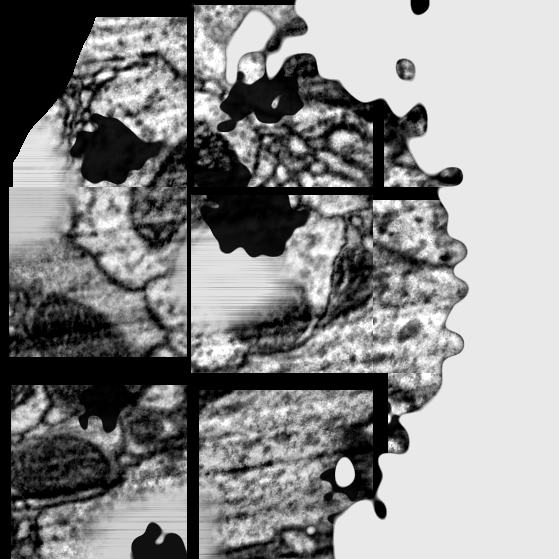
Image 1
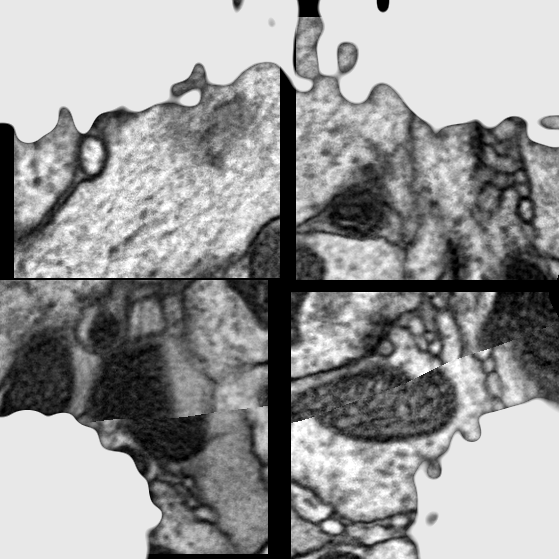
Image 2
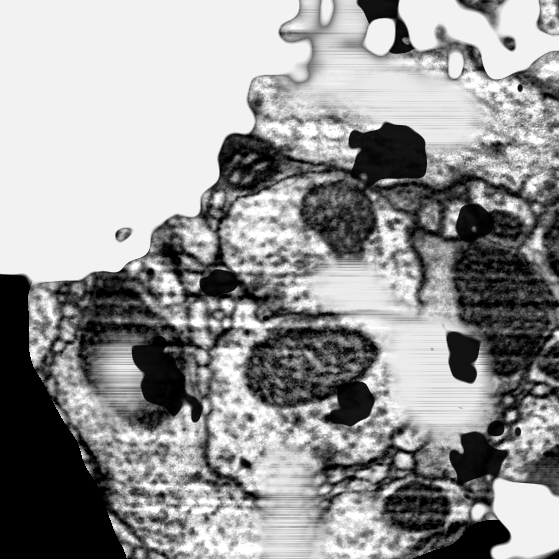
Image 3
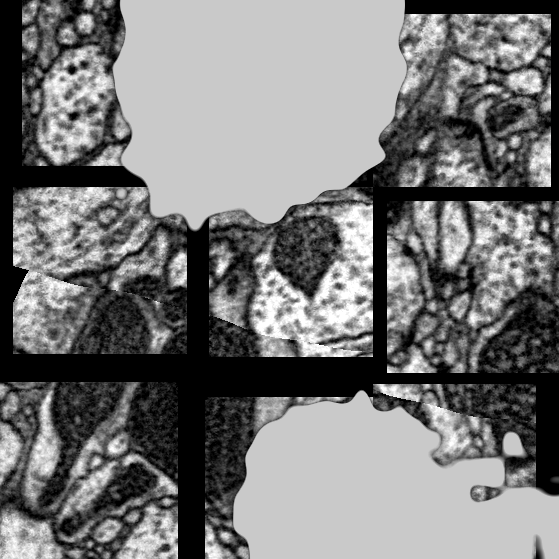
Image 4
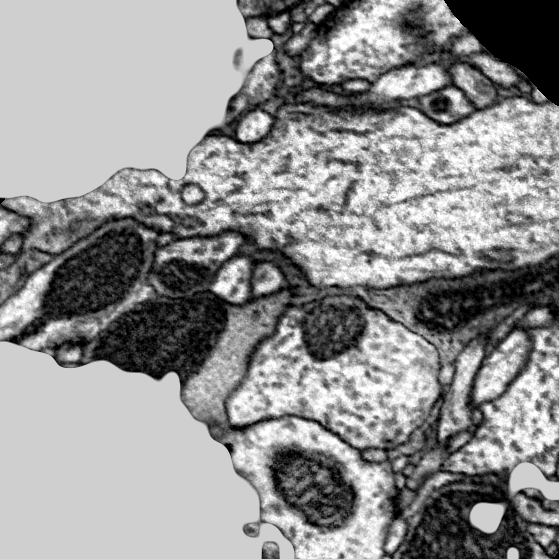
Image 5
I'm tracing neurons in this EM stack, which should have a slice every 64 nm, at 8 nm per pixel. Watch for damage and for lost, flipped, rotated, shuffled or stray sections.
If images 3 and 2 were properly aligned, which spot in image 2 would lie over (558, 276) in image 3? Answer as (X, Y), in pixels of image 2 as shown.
(70, 391)

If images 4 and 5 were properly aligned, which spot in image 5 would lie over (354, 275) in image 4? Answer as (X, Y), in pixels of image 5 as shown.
(356, 379)

